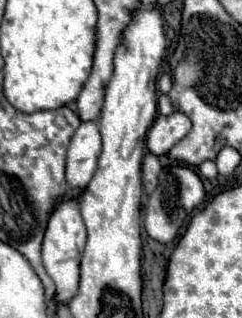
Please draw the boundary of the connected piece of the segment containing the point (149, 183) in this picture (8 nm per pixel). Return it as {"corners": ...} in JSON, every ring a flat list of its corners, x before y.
{"corners":[[147,153,143,157,143,189,145,189,147,195,153,193,153,189,157,187,157,175,159,175,159,171,161,171,159,159,155,155]]}

